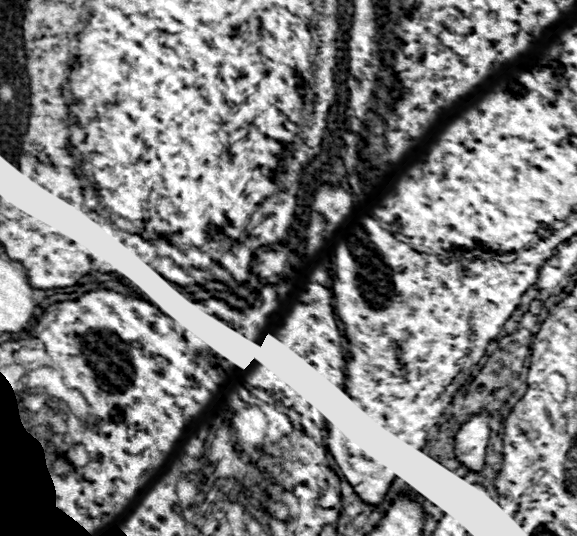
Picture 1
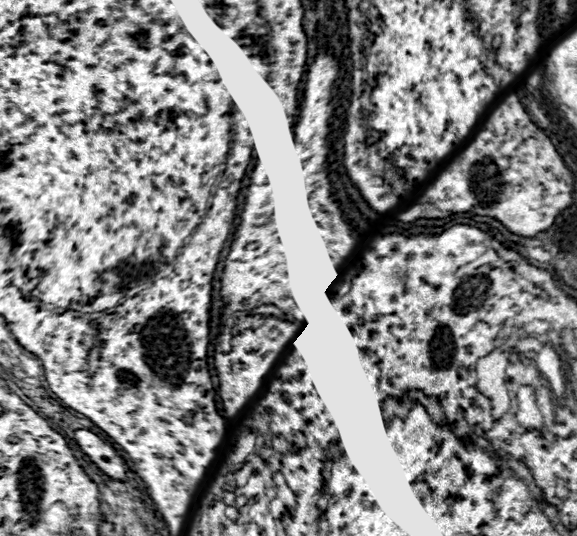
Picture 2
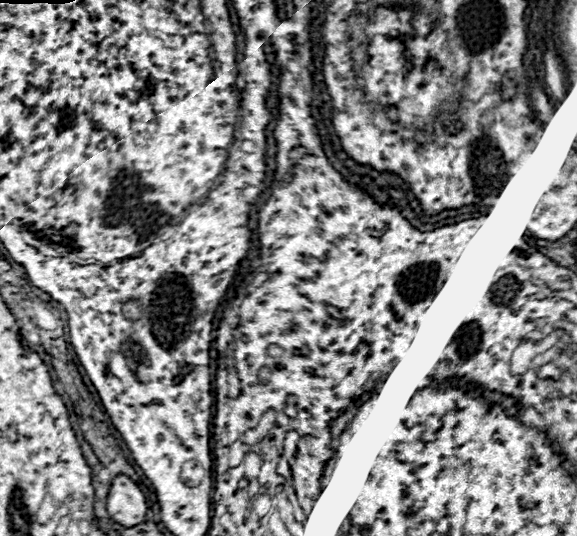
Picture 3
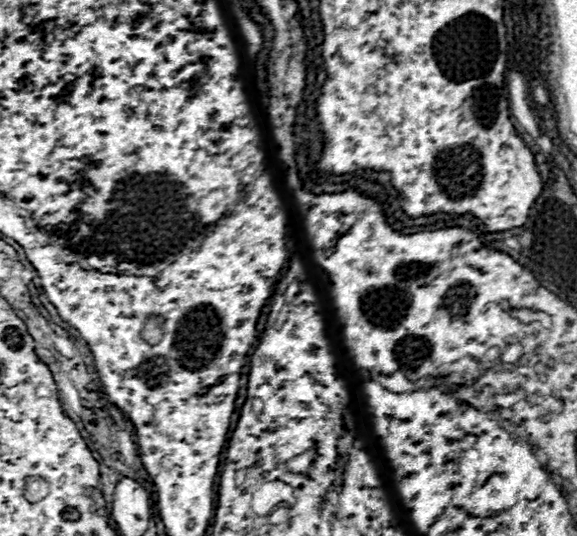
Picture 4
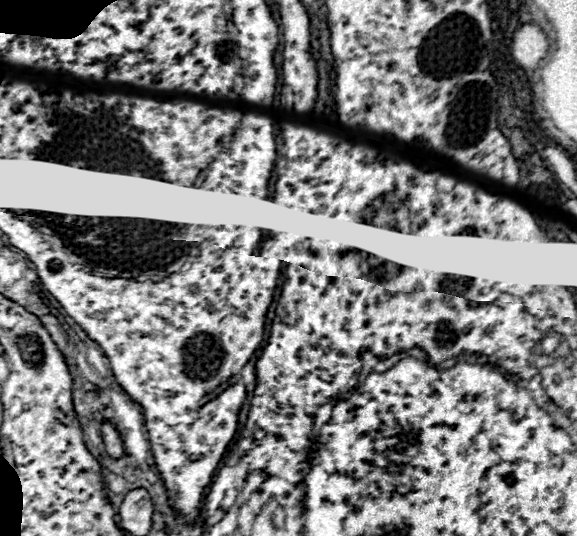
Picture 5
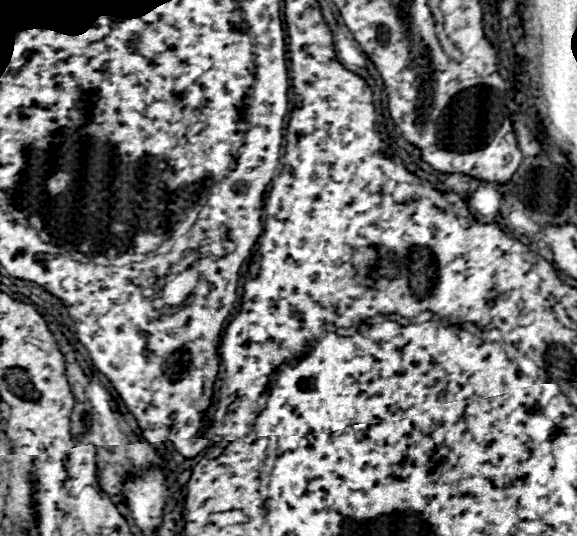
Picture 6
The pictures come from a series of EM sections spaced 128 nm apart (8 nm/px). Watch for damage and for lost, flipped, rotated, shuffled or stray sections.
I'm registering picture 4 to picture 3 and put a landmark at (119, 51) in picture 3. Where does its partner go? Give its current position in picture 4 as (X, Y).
(158, 49)

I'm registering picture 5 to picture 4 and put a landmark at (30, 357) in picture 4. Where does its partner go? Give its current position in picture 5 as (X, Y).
(41, 360)

